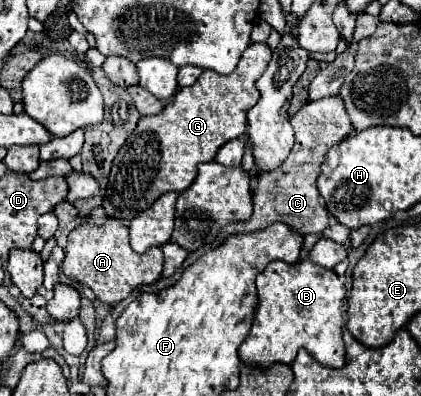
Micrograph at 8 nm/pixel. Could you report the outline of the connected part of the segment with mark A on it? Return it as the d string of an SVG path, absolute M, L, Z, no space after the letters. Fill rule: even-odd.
M108 218L104 226L94 226L84 222L82 226L74 228L68 236L66 256L62 262L62 272L94 290L96 298L104 304L116 306L122 302L134 288L144 284L154 284L162 276L162 250L150 248L146 254L138 256L128 242L128 228L122 226L118 220Z

